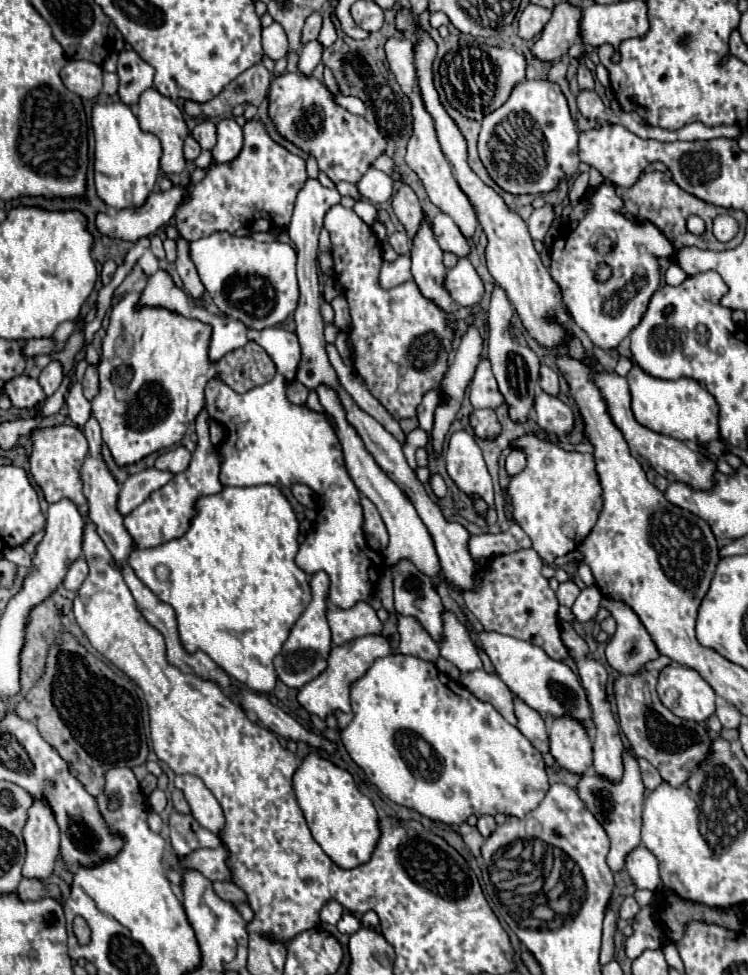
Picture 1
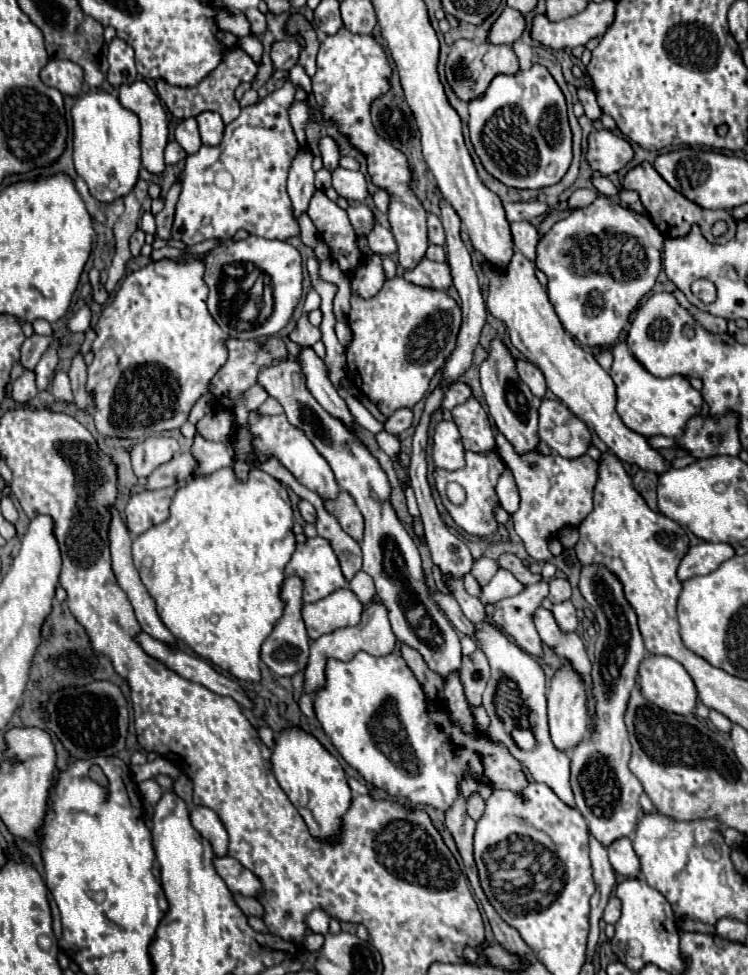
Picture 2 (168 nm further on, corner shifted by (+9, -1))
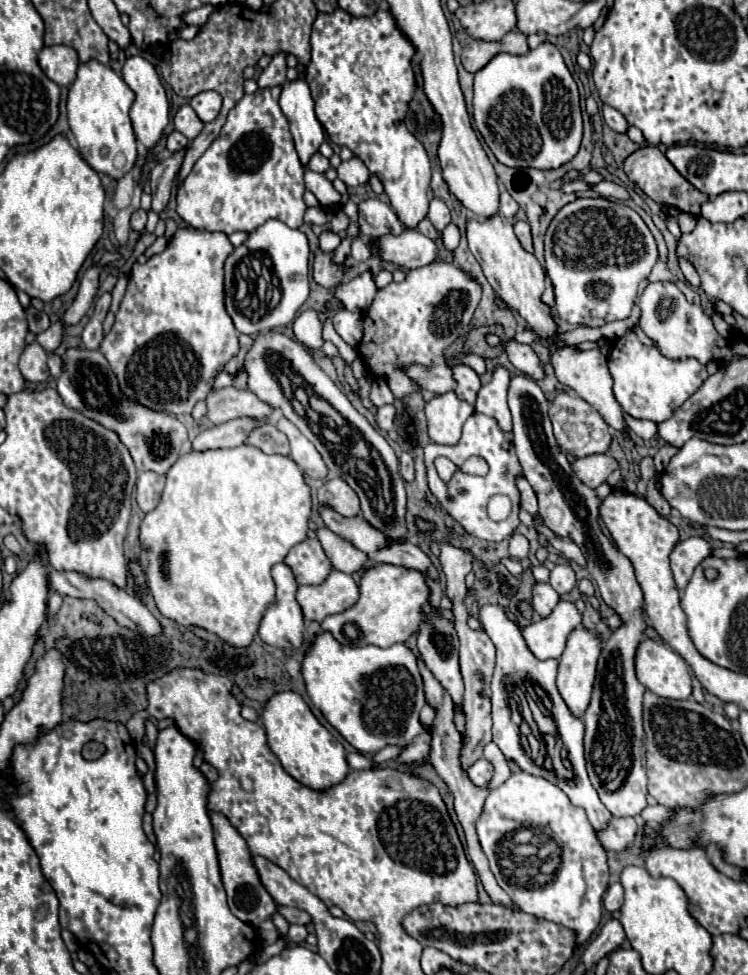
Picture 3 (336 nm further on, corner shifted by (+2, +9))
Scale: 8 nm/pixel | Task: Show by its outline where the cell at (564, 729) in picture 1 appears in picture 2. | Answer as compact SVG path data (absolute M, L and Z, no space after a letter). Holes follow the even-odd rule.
M563 662L561 670L553 676L551 688L547 692L547 714L549 714L549 734L551 742L557 750L567 752L573 750L587 734L589 734L589 714L585 706L585 686L581 684L581 678L569 668L569 664Z

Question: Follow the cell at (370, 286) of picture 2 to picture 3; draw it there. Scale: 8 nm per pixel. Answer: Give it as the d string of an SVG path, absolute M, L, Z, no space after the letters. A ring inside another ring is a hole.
M370 272L354 278L348 284L338 284L336 288L330 290L330 294L342 302L342 306L350 312L356 314L366 314L368 306L372 304L374 296L376 296L376 286L374 286L374 278Z

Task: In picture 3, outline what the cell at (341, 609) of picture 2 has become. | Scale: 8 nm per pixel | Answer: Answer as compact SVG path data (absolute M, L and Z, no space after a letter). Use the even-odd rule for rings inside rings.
M330 570L328 578L322 584L298 586L296 600L302 606L306 622L322 622L330 614L344 612L358 598L356 580L340 570Z

